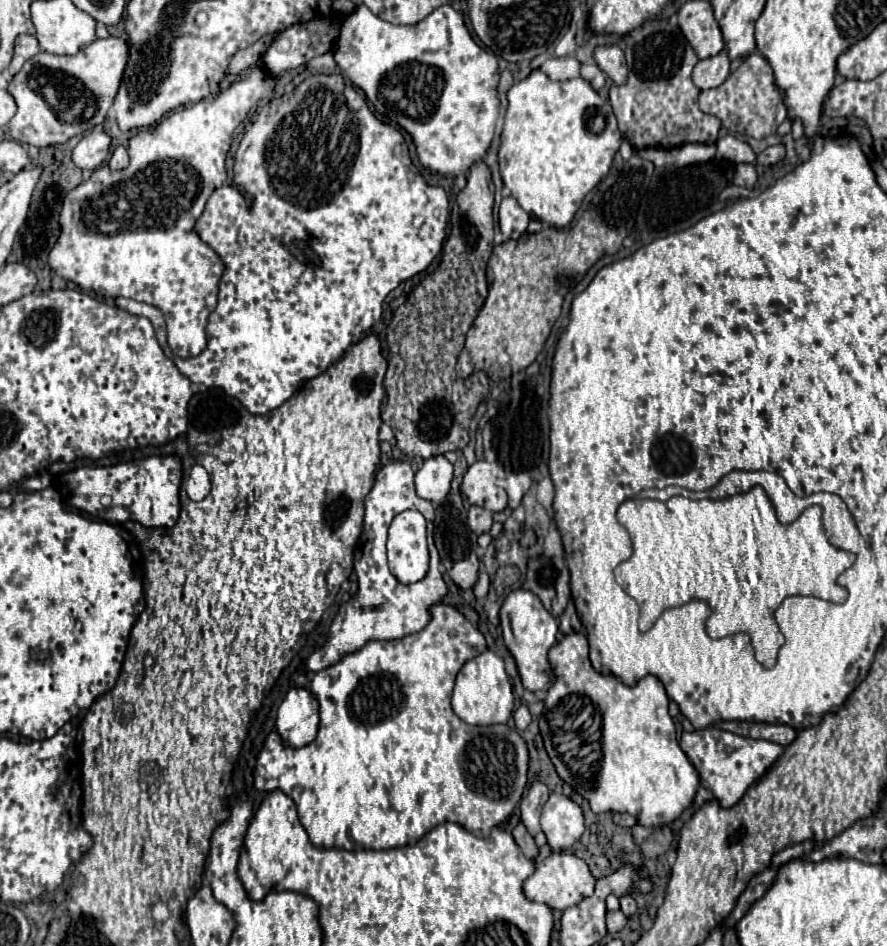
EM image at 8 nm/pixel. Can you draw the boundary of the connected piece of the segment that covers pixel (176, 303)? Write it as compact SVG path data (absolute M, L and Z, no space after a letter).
M252 69L248 73L248 79L242 79L242 81L236 81L232 83L226 91L222 91L218 97L214 97L212 101L210 99L204 99L204 101L198 101L194 105L184 105L184 107L178 107L174 111L170 111L158 125L150 127L150 129L140 129L134 137L130 137L128 141L128 155L130 155L130 165L126 169L120 169L120 171L112 171L108 165L102 165L98 167L88 181L80 183L76 189L72 189L64 201L62 201L62 211L60 211L60 237L56 239L56 245L52 247L52 251L48 253L48 265L54 273L58 273L60 277L64 277L66 281L72 281L76 283L80 289L84 291L94 291L96 295L102 295L102 297L128 297L128 299L134 299L134 301L144 301L148 305L154 305L158 307L162 313L164 313L164 319L166 319L166 327L168 327L168 345L172 349L174 355L186 359L186 357L196 357L200 351L204 351L206 347L206 323L208 323L208 315L214 311L216 307L216 297L218 297L218 281L224 273L224 263L220 259L220 255L208 247L200 237L198 233L194 231L194 225L198 221L198 217L202 215L204 211L204 205L208 201L208 197L212 195L212 191L216 187L222 187L224 181L226 181L226 153L230 149L230 139L234 135L234 129L246 119L248 111L264 97L268 97L272 93L272 81L268 75L264 75L260 69Z

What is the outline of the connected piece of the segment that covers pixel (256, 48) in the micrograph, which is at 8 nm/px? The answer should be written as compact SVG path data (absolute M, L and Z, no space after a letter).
M260 39L258 43L254 43L254 45L250 45L248 49L238 51L238 53L234 55L230 67L228 67L228 73L242 73L242 71L246 71L248 67L260 63L264 51L266 51L266 43L264 43L262 39Z

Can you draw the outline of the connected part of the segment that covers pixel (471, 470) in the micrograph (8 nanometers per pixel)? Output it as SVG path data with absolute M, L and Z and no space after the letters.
M480 459L468 467L462 479L462 491L470 505L480 505L492 513L498 513L508 505L504 479L504 467L499 462Z

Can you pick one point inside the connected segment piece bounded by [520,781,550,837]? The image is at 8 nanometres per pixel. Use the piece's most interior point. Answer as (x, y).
(532, 802)

